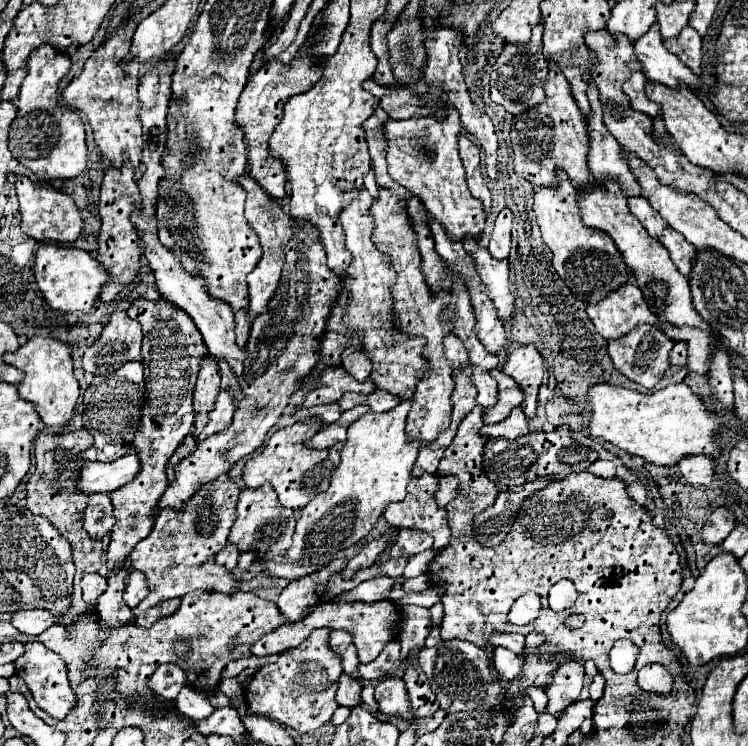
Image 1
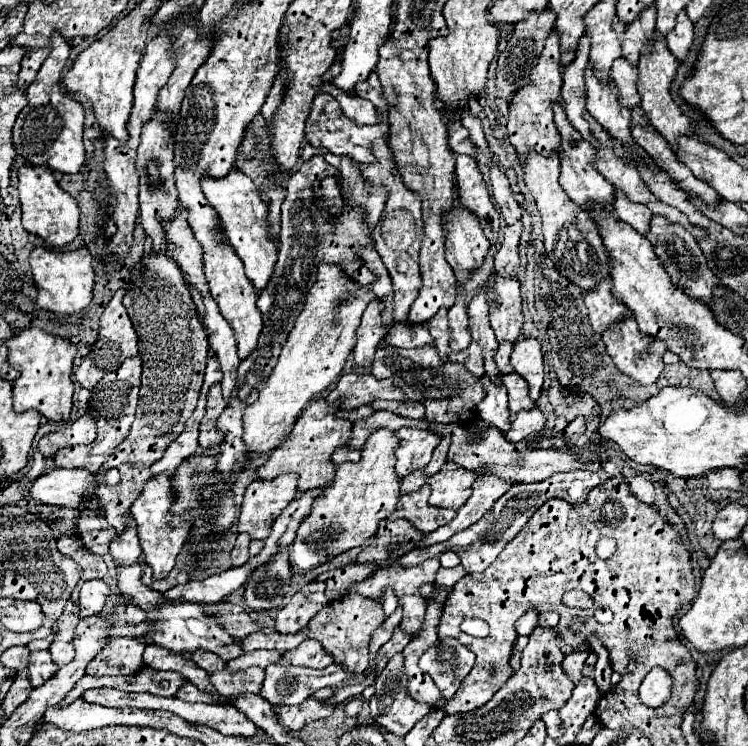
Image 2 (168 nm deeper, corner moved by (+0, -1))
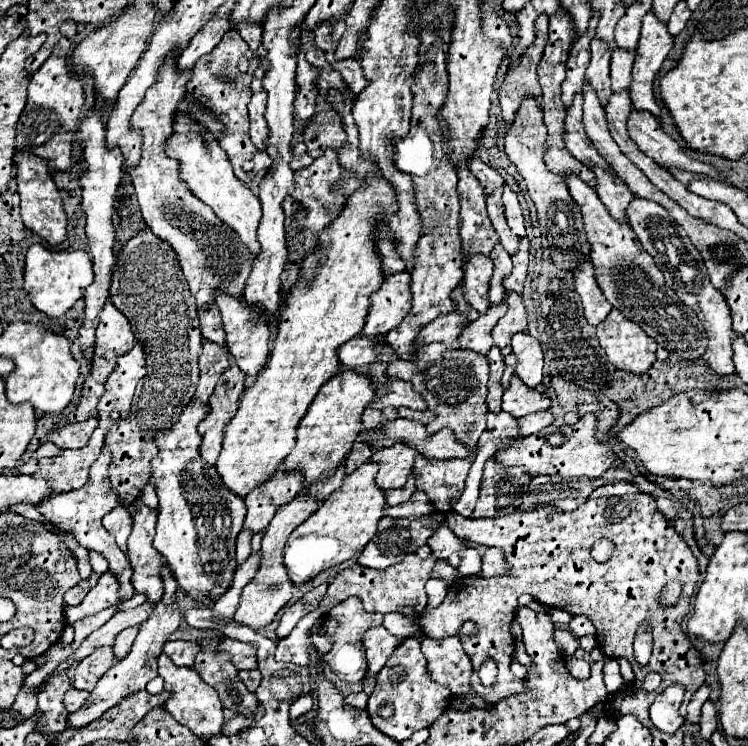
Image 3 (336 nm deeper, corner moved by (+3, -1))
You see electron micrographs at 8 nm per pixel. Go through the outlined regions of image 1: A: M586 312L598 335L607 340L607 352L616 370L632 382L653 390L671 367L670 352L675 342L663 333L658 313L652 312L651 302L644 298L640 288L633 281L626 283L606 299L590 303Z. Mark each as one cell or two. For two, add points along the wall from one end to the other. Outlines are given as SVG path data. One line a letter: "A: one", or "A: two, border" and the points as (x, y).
A: two, border (662, 331), (654, 325), (640, 323), (620, 337), (607, 341)

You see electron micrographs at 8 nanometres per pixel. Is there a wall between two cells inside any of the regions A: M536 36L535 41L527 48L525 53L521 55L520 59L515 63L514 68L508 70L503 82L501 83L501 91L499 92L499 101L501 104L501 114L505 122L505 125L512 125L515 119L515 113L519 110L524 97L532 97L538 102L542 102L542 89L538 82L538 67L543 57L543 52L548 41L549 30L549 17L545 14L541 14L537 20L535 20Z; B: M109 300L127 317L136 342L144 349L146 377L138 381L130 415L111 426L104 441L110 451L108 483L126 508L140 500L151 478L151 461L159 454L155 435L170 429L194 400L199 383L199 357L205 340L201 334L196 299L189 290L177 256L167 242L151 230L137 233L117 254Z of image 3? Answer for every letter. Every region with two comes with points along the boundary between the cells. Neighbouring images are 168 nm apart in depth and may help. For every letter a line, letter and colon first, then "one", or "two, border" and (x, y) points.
A: one
B: one

